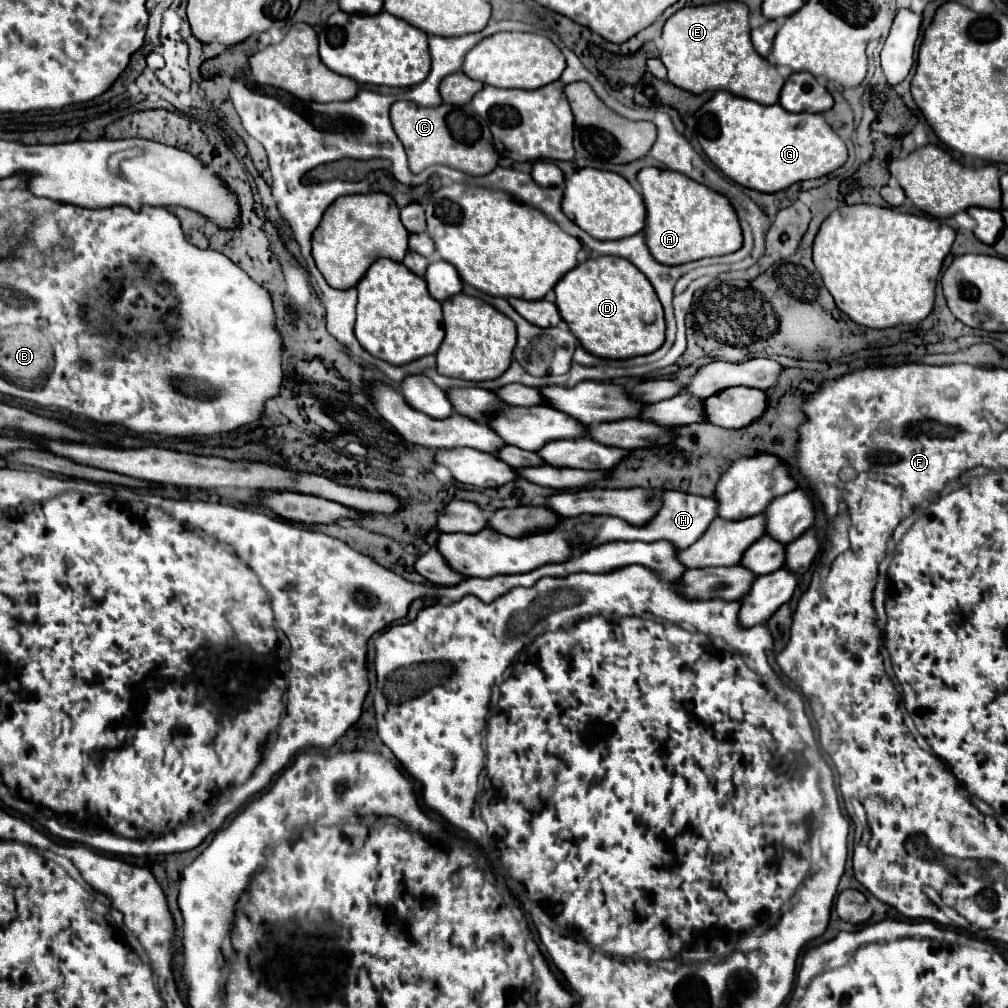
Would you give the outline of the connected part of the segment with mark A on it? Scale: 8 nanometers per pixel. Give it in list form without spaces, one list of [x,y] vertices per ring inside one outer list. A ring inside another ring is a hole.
[[[645,167],[639,171],[637,179],[647,209],[647,247],[655,261],[663,265],[683,265],[741,249],[741,227],[729,199],[669,169]]]

